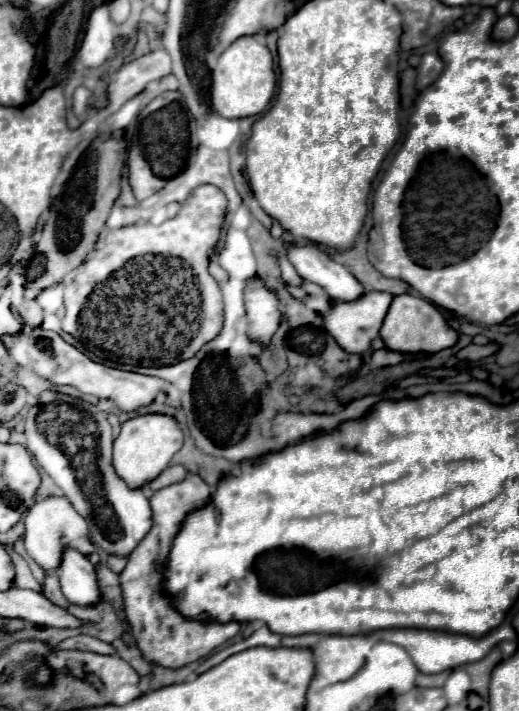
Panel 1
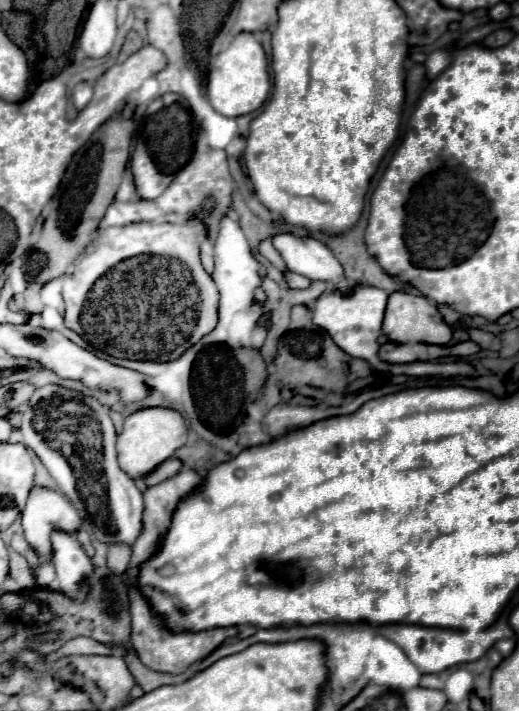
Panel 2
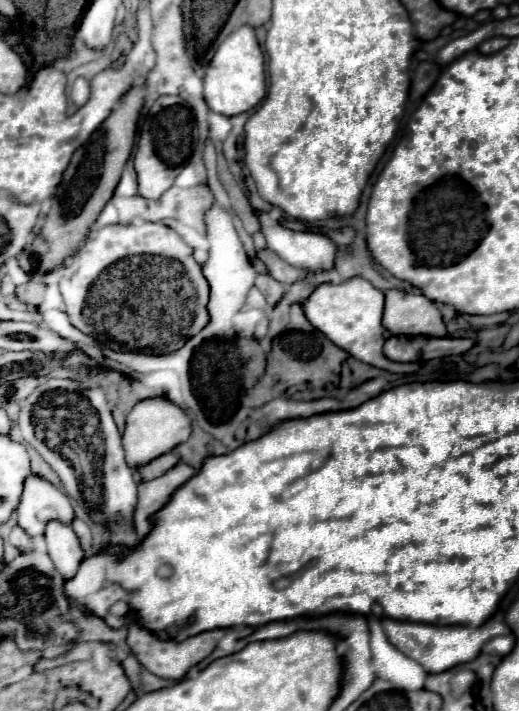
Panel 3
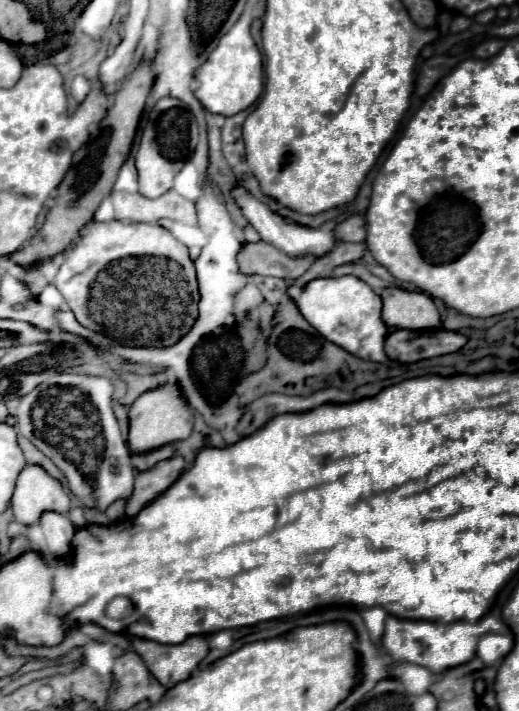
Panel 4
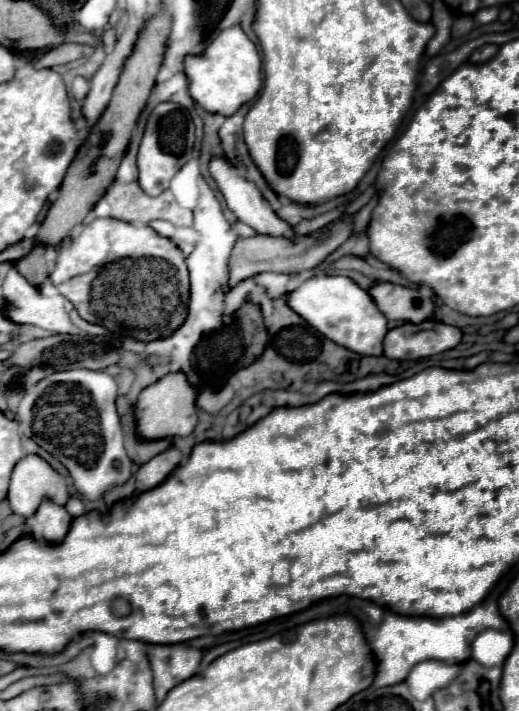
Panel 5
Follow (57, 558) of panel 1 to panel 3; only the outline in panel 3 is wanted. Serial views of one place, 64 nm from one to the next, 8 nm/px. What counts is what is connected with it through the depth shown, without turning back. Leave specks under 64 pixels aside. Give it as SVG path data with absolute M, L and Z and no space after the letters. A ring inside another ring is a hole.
M30 476L24 484L22 502L16 514L20 528L24 528L30 536L42 536L50 520L64 524L74 520L74 510L68 494L38 476Z

